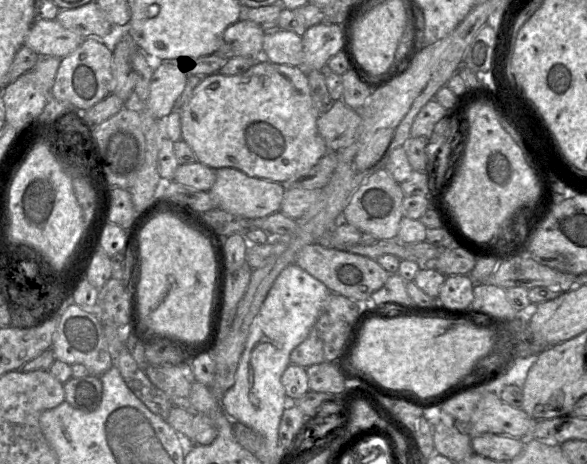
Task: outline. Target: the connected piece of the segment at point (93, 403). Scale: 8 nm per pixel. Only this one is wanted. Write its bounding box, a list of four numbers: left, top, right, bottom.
[64,376,102,412]

